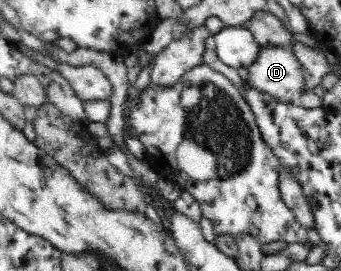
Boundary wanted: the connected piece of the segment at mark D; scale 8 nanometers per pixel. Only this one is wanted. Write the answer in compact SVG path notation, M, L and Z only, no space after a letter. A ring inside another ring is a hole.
M263 48L257 61L248 68L248 73L249 77L245 80L247 84L282 101L296 102L300 94L308 92L303 66L290 48Z

